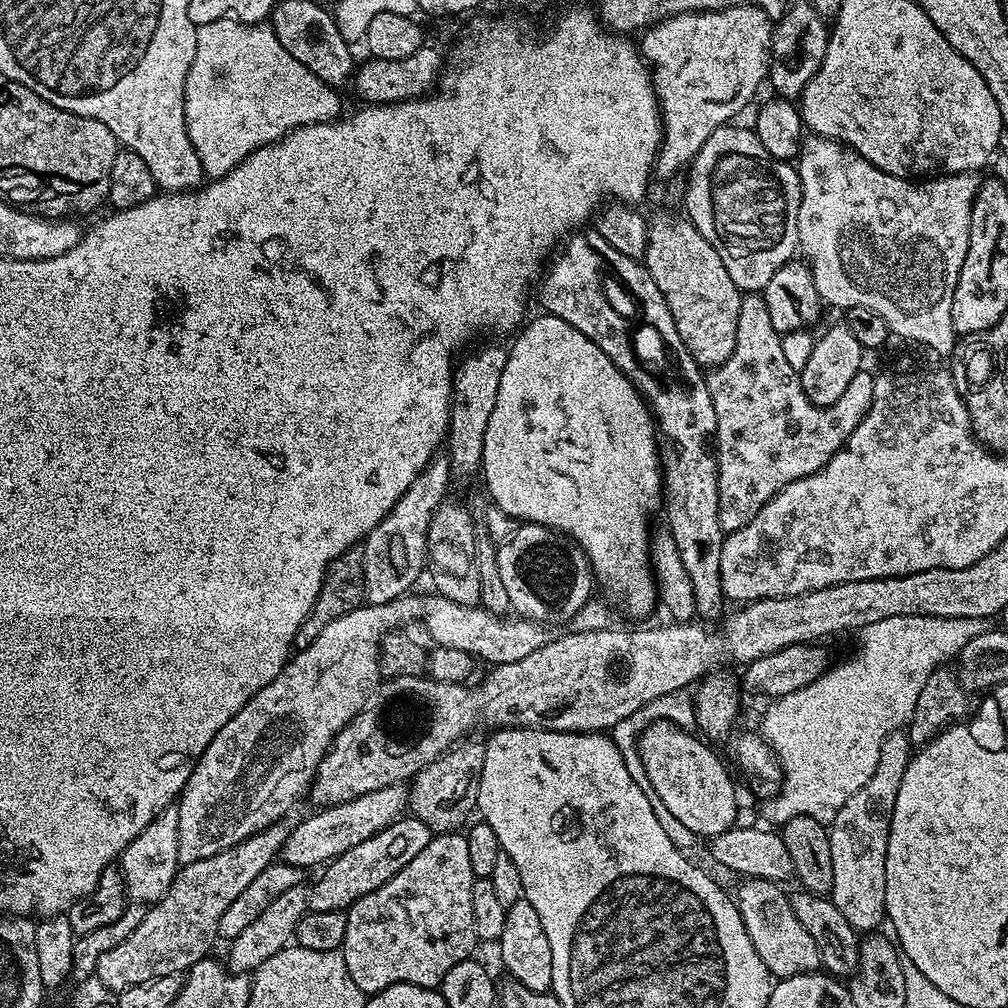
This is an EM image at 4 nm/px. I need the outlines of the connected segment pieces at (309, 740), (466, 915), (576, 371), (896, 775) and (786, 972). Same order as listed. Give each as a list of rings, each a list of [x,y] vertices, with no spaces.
[[[405,594],[399,596],[397,600],[391,600],[385,604],[365,603],[359,608],[350,610],[350,614],[342,614],[342,618],[334,618],[334,622],[330,622],[330,626],[326,626],[326,630],[322,630],[322,634],[318,634],[318,638],[314,638],[314,642],[306,650],[296,652],[284,665],[284,669],[278,674],[278,678],[274,678],[274,682],[270,682],[266,686],[262,686],[262,690],[258,690],[258,694],[254,694],[254,698],[250,698],[246,702],[246,706],[242,706],[242,710],[238,714],[234,714],[234,718],[230,718],[230,722],[226,722],[226,726],[222,726],[222,730],[218,730],[218,734],[214,734],[214,738],[210,742],[210,746],[206,746],[206,750],[202,754],[202,758],[194,766],[194,770],[190,774],[190,778],[186,782],[184,791],[178,797],[178,858],[181,865],[190,862],[198,862],[202,858],[210,858],[214,854],[218,854],[227,848],[233,848],[236,844],[241,844],[246,838],[250,838],[256,832],[261,832],[263,828],[269,828],[277,820],[285,819],[289,815],[288,811],[299,802],[303,796],[311,789],[312,781],[316,778],[316,772],[320,769],[322,758],[328,753],[328,747],[332,745],[332,740],[341,732],[353,718],[364,709],[368,702],[368,697],[373,695],[372,688],[381,679],[380,675],[380,642],[388,632],[394,632],[403,629],[404,624],[408,624],[411,620],[416,620],[419,616],[424,616],[424,624],[428,627],[428,632],[432,635],[432,644],[436,646],[454,646],[454,650],[466,650],[477,661],[485,660],[488,666],[498,664],[509,664],[510,662],[518,662],[521,658],[526,658],[526,654],[534,654],[534,650],[538,650],[550,638],[550,632],[545,625],[538,624],[534,620],[525,620],[523,618],[505,618],[496,616],[492,612],[487,612],[485,608],[473,606],[471,604],[456,604],[453,600],[447,600],[445,596],[433,595],[433,600],[423,600],[417,594]]]
[[[459,831],[433,835],[432,841],[414,857],[390,882],[378,886],[370,894],[358,898],[347,909],[344,961],[350,978],[358,990],[366,994],[381,992],[395,984],[413,984],[423,988],[436,988],[446,978],[450,966],[469,959],[478,947],[474,930],[474,906],[472,905],[473,874],[470,870],[470,850],[466,846],[467,835]]]
[[[540,314],[537,320],[529,319],[527,323],[519,329],[517,338],[508,348],[508,361],[502,370],[502,382],[498,382],[498,402],[494,402],[494,414],[490,414],[490,426],[486,426],[486,442],[482,450],[482,477],[484,476],[484,484],[488,487],[491,503],[497,504],[502,510],[506,510],[506,514],[510,514],[517,522],[527,522],[529,524],[541,524],[547,528],[551,528],[563,535],[571,536],[576,544],[588,556],[588,563],[592,566],[592,575],[595,583],[600,584],[612,596],[617,596],[624,603],[624,608],[632,616],[648,616],[655,610],[656,604],[658,608],[658,585],[653,569],[650,567],[650,531],[648,532],[648,515],[662,504],[662,461],[658,455],[658,429],[654,419],[654,413],[647,400],[637,390],[635,384],[630,382],[630,378],[622,370],[618,370],[618,366],[614,366],[614,362],[610,362],[610,358],[606,358],[606,354],[602,354],[602,350],[598,350],[598,346],[594,346],[594,342],[590,342],[590,338],[586,338],[586,334],[582,334],[578,330],[574,330],[574,326],[570,326],[570,322],[562,322],[562,318],[557,316],[549,316]]]
[[[905,731],[890,733],[882,744],[878,766],[870,781],[846,800],[828,828],[831,869],[834,870],[830,899],[858,932],[875,931],[887,917],[886,845],[889,842],[890,818],[893,817],[894,803],[906,774],[906,766],[913,754],[913,745]]]
[[[748,878],[743,882],[734,892],[736,909],[740,911],[746,934],[750,934],[750,942],[754,942],[754,950],[758,950],[758,958],[762,958],[768,971],[776,978],[817,971],[821,967],[818,945],[806,934],[802,922],[798,922],[789,893],[784,893],[779,883],[769,880]]]

